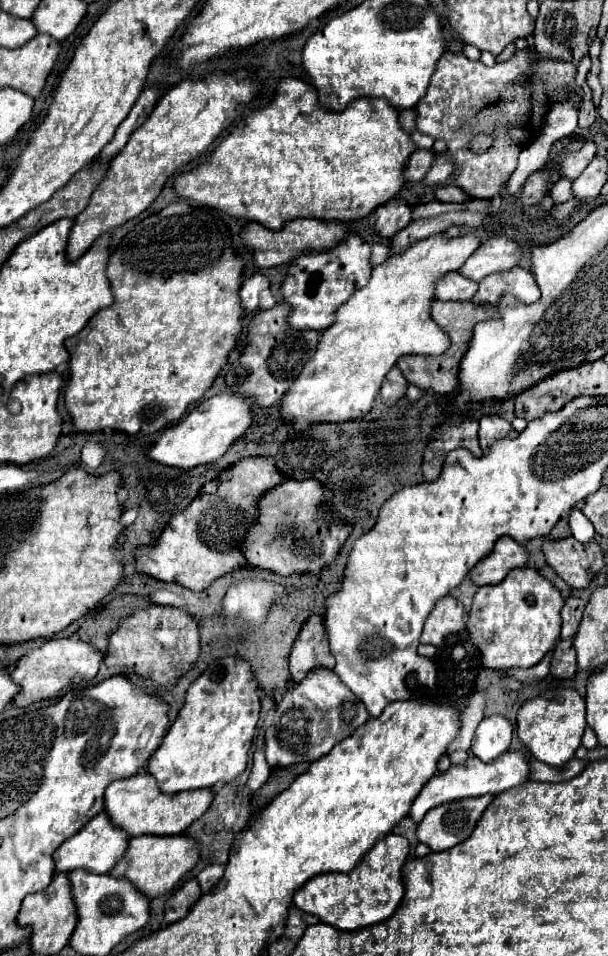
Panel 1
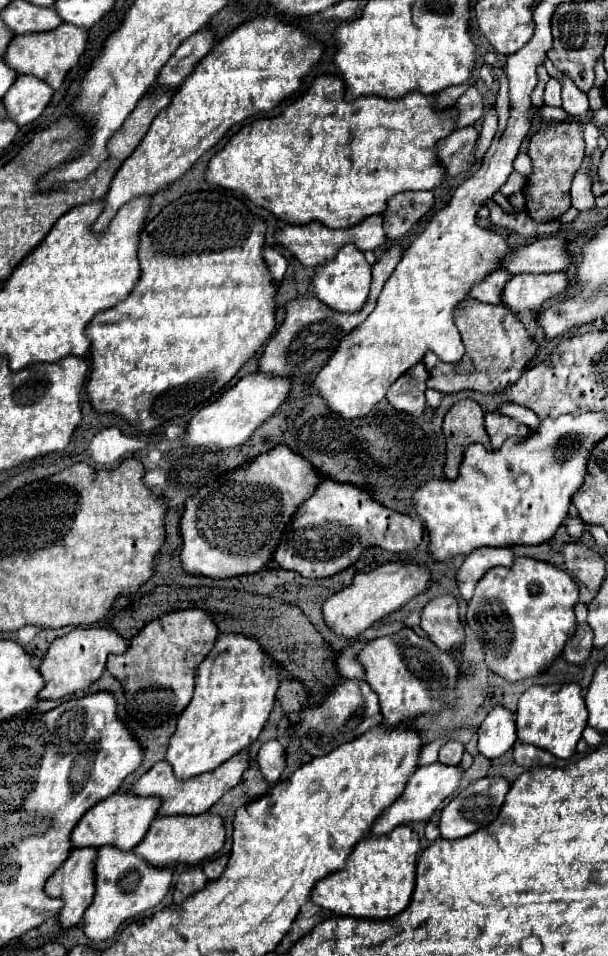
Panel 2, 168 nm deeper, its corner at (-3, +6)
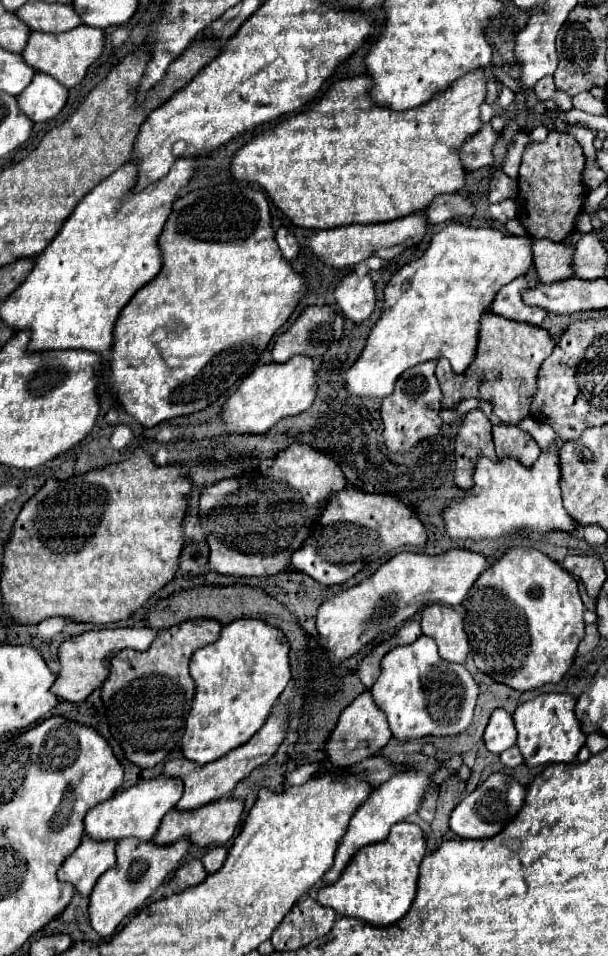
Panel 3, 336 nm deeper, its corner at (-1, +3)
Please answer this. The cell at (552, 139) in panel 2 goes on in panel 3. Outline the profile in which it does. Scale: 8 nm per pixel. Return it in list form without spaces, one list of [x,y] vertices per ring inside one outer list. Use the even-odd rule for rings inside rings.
[[[552,130],[544,142],[530,142],[524,150],[518,176],[518,220],[532,238],[548,238],[552,242],[566,240],[574,232],[576,218],[584,210],[588,188],[582,182],[584,170],[582,146],[564,132]]]

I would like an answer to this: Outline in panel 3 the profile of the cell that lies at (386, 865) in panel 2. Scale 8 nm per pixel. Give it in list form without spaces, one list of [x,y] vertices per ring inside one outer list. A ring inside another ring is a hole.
[[[410,822],[394,824],[384,842],[368,844],[358,850],[340,878],[316,892],[316,900],[322,906],[334,908],[340,916],[354,916],[374,926],[390,926],[408,912],[416,896],[418,866],[424,854],[426,838],[422,828]]]

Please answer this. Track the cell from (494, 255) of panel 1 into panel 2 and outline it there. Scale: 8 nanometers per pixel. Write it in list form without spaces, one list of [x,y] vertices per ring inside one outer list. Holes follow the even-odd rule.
[[[544,237],[526,245],[510,247],[510,255],[500,263],[500,271],[516,273],[554,273],[568,267],[570,257],[564,251],[564,239]]]

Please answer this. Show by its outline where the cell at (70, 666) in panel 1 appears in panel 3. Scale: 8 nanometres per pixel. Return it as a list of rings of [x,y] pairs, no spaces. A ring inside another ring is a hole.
[[[104,628],[104,630],[92,630],[84,632],[80,636],[68,638],[60,646],[60,664],[62,670],[52,686],[52,692],[68,702],[82,702],[86,700],[96,688],[104,684],[104,680],[110,674],[110,660],[114,654],[118,654],[124,648],[134,648],[134,650],[148,650],[154,638],[160,634],[160,630],[154,628]]]

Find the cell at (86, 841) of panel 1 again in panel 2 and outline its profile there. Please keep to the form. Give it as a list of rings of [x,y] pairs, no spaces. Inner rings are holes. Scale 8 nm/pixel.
[[[114,793],[108,799],[104,799],[100,805],[94,805],[74,827],[70,835],[70,843],[74,849],[82,847],[104,847],[112,845],[120,851],[132,851],[142,837],[146,835],[152,819],[156,817],[156,809],[160,807],[160,799],[154,797],[136,797],[130,793]]]

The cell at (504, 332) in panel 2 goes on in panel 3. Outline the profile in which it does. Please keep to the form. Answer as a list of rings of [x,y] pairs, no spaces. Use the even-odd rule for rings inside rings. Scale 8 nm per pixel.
[[[484,314],[480,322],[478,352],[470,368],[464,374],[456,374],[446,360],[438,360],[436,376],[444,394],[444,408],[456,408],[466,396],[474,394],[484,402],[490,402],[504,424],[518,424],[526,418],[526,400],[536,392],[538,368],[554,346],[554,338],[540,326],[514,322],[498,314]]]

